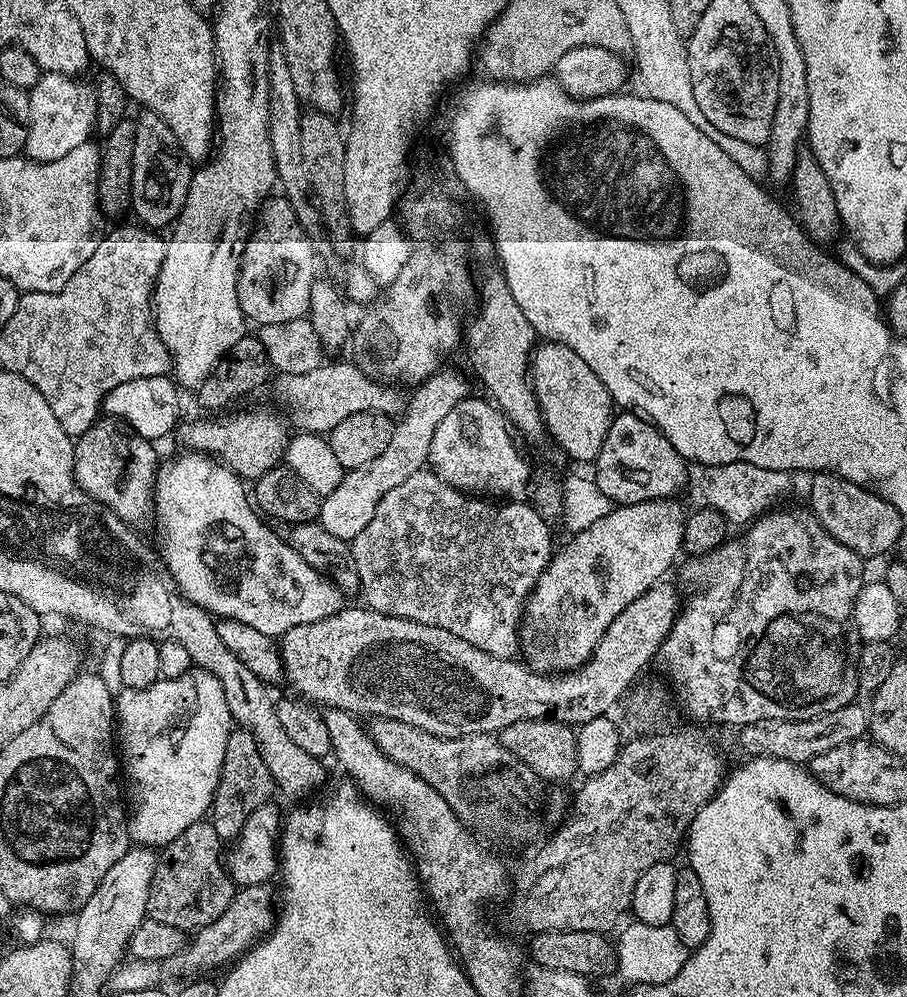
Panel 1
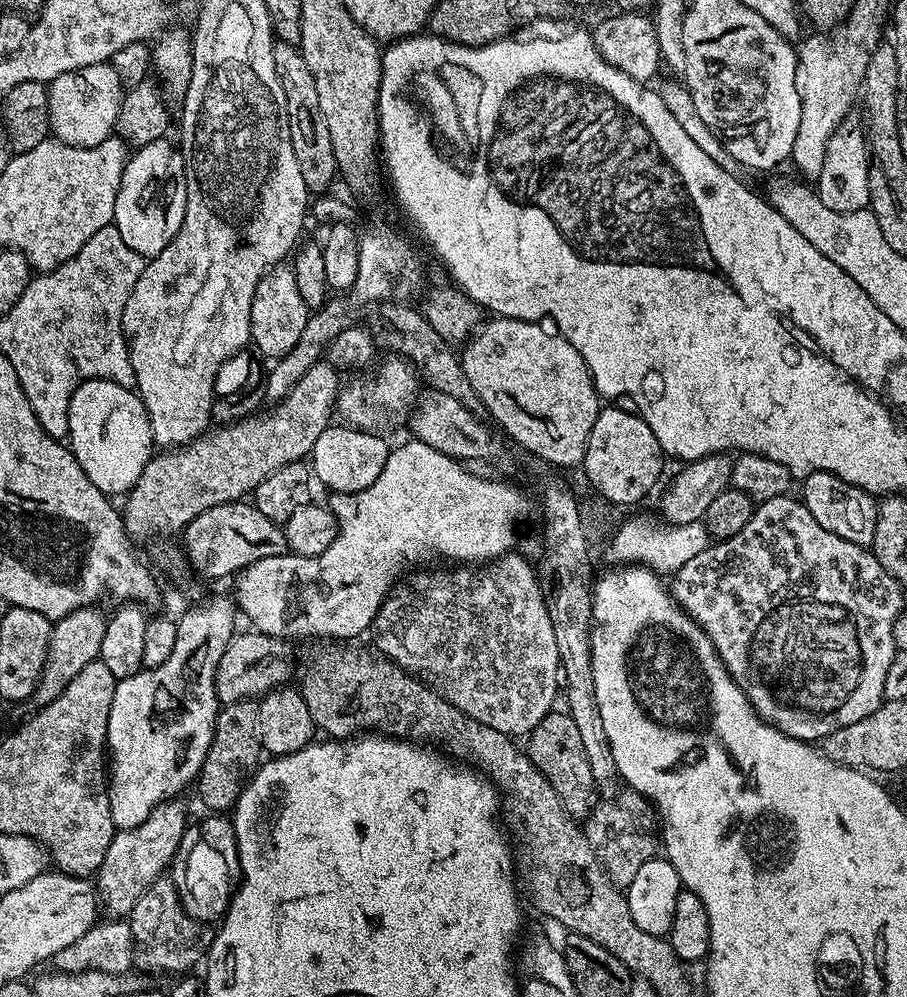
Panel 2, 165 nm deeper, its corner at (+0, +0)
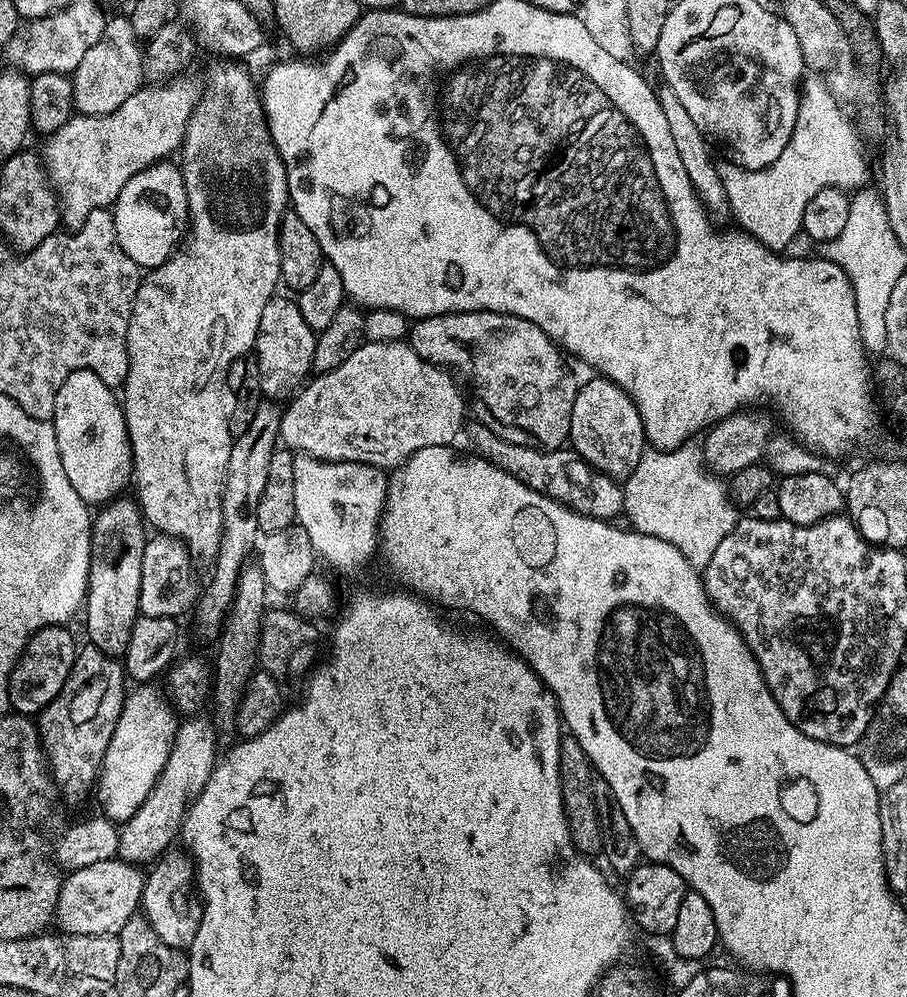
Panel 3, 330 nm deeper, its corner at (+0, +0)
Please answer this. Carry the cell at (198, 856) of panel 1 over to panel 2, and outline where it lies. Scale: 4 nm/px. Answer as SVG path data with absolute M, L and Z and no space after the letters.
M168 878L156 880L138 898L138 902L128 913L128 925L132 935L132 959L141 973L176 972L188 974L196 963L203 961L212 944L213 929L207 924L191 920L180 901L180 890Z

